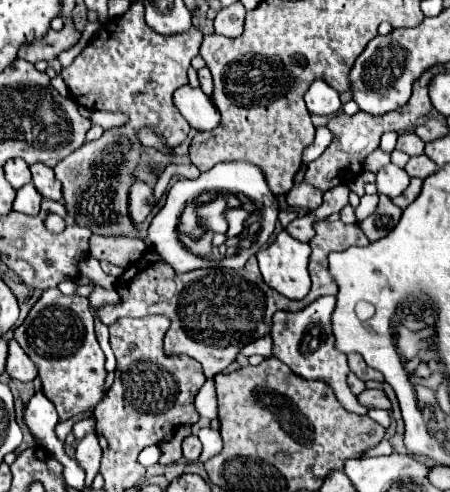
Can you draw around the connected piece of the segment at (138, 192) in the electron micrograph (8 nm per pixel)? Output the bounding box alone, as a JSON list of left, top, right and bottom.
[129,183,153,225]

